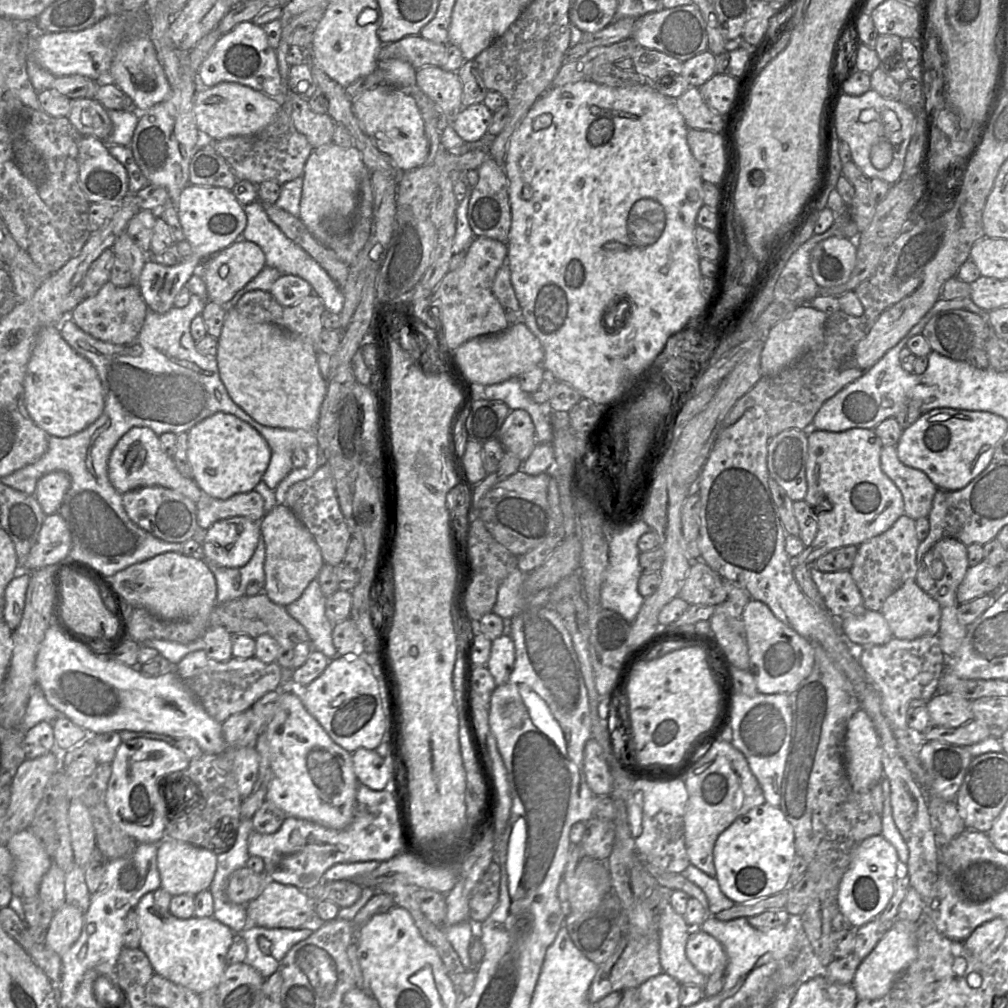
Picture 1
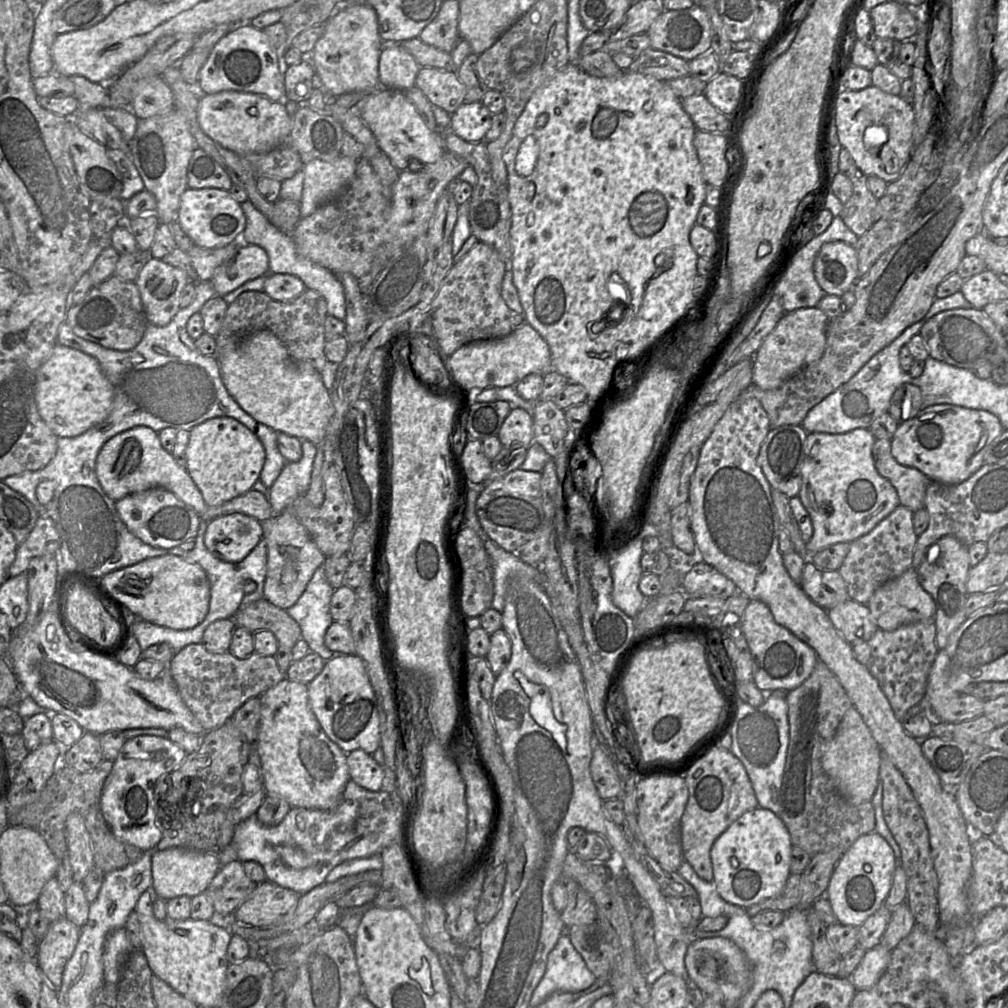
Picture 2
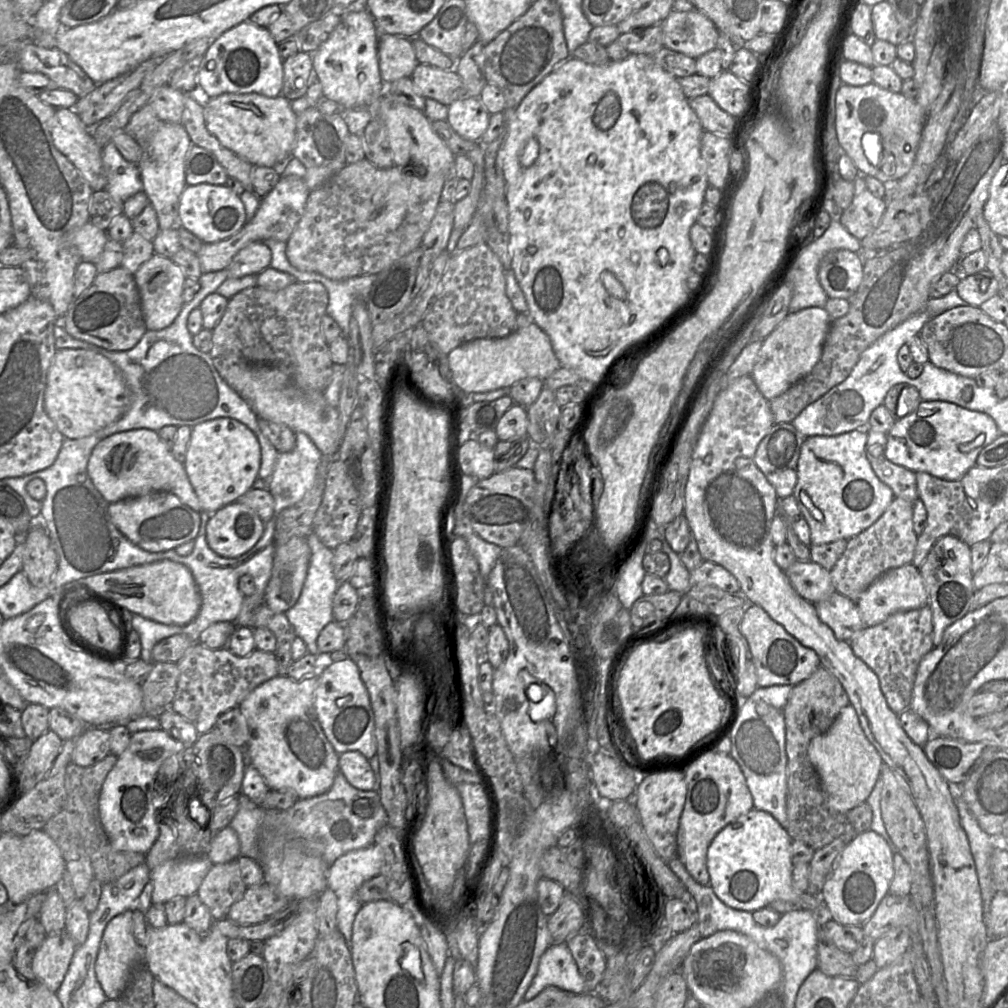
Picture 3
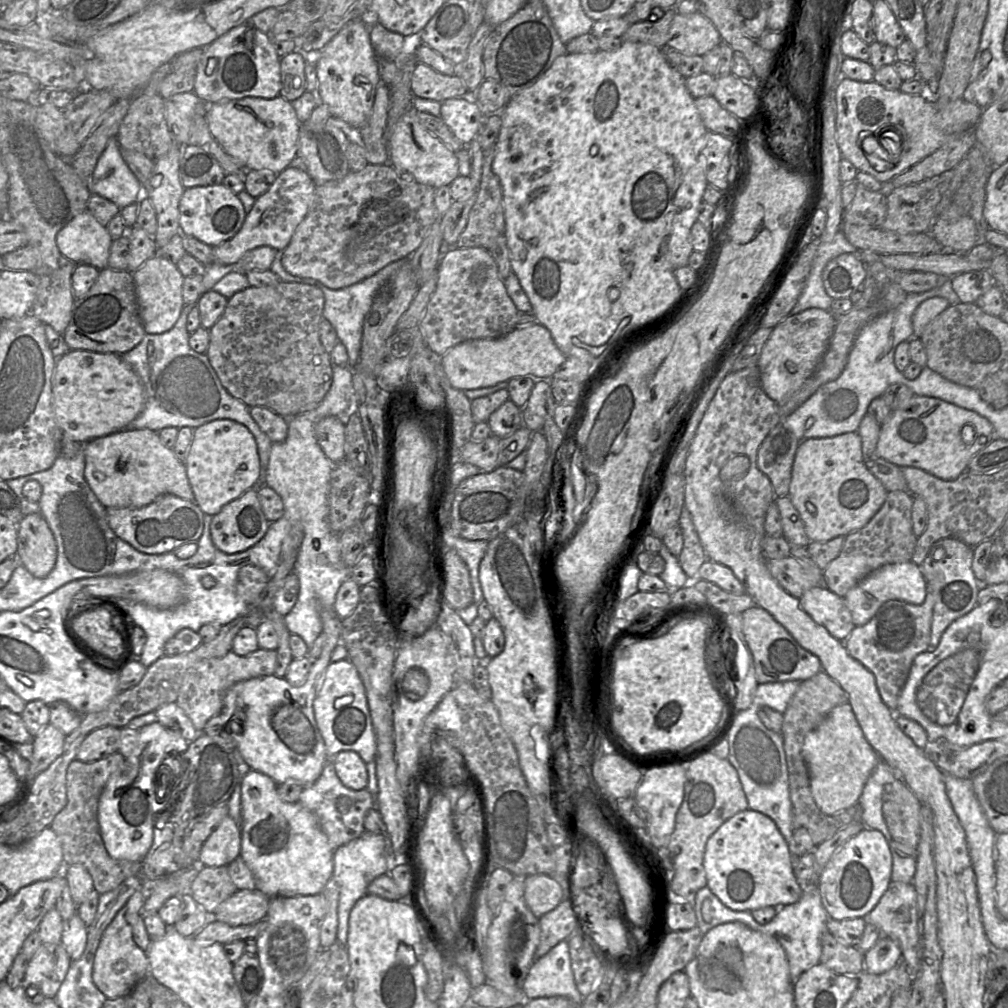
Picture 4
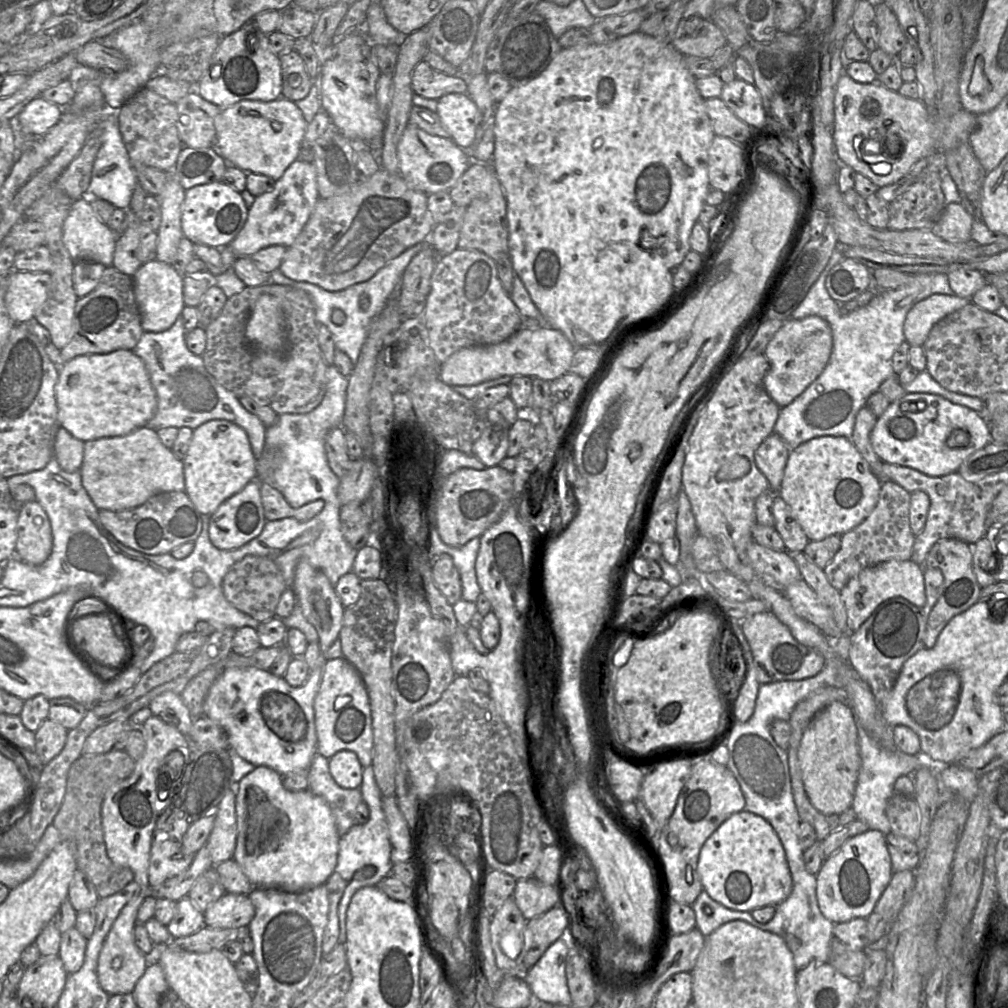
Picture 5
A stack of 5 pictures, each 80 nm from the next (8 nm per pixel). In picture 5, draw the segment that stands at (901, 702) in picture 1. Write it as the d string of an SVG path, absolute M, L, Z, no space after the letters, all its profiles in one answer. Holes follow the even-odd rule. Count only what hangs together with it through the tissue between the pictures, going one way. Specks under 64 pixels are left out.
M925 567L923 577L926 596L923 606L917 607L902 597L890 598L882 602L857 630L850 632L849 662L857 670L861 678L869 684L878 703L889 698L905 661L918 650L925 648L923 640L926 622L932 607L941 594L943 575L937 568Z

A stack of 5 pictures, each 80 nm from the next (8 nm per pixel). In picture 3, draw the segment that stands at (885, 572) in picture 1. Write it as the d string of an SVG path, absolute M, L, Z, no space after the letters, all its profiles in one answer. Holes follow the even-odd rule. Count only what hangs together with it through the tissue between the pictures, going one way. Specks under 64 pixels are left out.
M894 497L881 516L868 528L847 540L845 550L830 572L832 585L836 592L856 602L861 593L885 571L911 563L917 535L913 530L913 503Z

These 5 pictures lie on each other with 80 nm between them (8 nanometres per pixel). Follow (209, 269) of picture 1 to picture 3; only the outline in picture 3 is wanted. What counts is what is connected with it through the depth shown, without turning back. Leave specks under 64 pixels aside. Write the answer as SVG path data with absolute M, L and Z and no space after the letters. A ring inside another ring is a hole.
M254 242L241 249L227 267L228 278L258 275L270 266L271 251L263 242Z

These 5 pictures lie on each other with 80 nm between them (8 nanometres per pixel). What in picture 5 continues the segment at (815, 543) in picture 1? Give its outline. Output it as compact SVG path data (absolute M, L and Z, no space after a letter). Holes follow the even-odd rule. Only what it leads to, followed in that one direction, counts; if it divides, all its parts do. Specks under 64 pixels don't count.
M819 436L791 448L778 495L789 505L808 540L819 541L830 535L842 535L859 525L875 507L881 483L850 438Z

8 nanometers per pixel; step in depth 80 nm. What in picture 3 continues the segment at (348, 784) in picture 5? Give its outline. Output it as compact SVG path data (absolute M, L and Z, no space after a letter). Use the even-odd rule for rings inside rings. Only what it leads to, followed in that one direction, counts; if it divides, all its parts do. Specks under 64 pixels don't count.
M348 751L340 754L338 771L356 789L371 791L375 786L376 776L369 761L358 751Z

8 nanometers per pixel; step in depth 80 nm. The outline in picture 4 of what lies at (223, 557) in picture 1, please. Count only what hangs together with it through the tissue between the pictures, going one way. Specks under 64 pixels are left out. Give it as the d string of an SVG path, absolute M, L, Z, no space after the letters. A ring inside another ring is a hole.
M250 488L213 515L210 536L217 549L226 554L235 554L259 542L265 535L268 524L257 492Z

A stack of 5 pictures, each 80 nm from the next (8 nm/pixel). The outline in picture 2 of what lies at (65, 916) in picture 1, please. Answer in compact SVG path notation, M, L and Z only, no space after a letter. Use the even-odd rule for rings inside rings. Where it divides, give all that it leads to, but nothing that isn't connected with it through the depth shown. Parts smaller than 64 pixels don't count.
M63 917L50 923L40 941L36 963L51 986L58 992L67 961L78 943L80 929Z

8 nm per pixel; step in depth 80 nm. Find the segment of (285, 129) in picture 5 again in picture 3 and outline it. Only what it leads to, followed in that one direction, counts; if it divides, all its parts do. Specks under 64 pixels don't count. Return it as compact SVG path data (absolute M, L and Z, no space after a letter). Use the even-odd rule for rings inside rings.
M224 93L207 98L203 112L210 134L254 167L274 168L293 157L297 115L283 96L269 98L257 93Z

